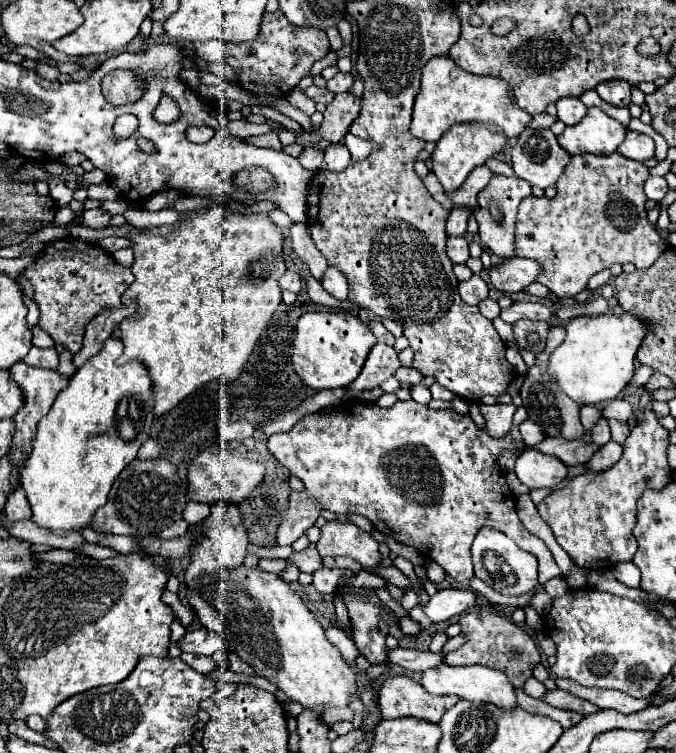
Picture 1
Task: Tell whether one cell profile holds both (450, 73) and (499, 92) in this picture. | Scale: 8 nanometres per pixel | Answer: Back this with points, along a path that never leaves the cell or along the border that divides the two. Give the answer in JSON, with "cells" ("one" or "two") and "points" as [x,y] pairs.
{"cells":"one","points":[[455,72]]}

